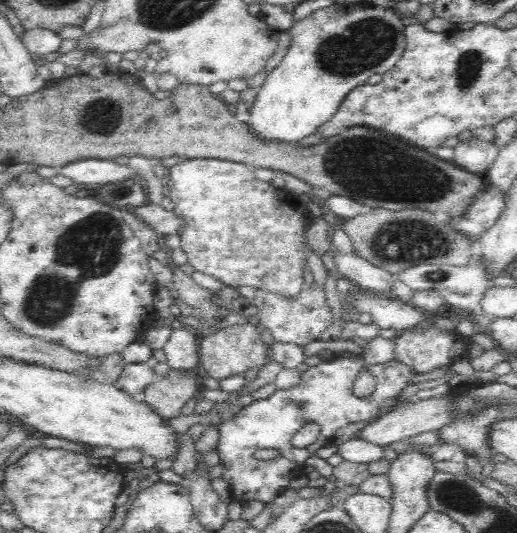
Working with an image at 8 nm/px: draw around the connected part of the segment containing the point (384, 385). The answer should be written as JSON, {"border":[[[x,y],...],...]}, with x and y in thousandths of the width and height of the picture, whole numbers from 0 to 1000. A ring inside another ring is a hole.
{"border":[[[658,668],[640,679],[617,679],[609,687],[598,687],[580,702],[580,713],[567,730],[534,732],[534,735],[516,749],[493,750],[480,762],[466,764],[462,775],[449,786],[427,792],[422,797],[426,818],[422,837],[426,865],[437,876],[429,895],[439,899],[447,908],[449,938],[476,944],[482,940],[505,940],[518,947],[528,942],[538,929],[547,925],[559,914],[559,899],[569,899],[571,884],[584,886],[590,876],[590,865],[598,857],[609,854],[615,842],[632,835],[632,827],[644,822],[648,809],[675,797],[675,794],[708,794],[723,792],[729,784],[760,771],[772,758],[787,754],[774,752],[776,734],[797,717],[803,702],[812,702],[797,689],[764,677],[760,672],[749,681],[725,681],[712,687],[723,711],[727,713],[727,728],[721,737],[708,747],[692,745],[683,739],[683,715],[694,700],[698,689],[706,689],[708,681],[700,670],[663,670]],[[592,794],[609,794],[617,801],[617,814],[609,827],[600,835],[576,841],[563,833],[567,816],[574,812]],[[501,842],[532,842],[536,856],[528,861],[501,863],[495,861],[493,846]]]}

